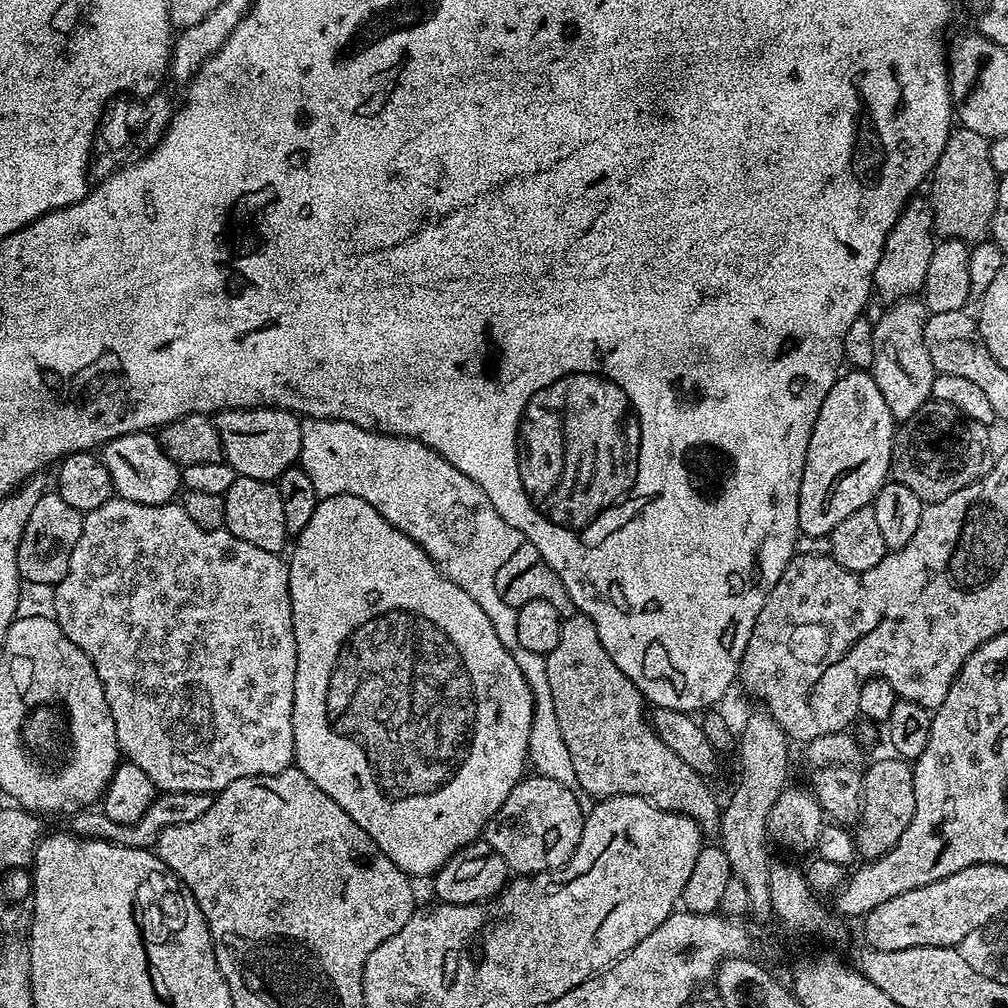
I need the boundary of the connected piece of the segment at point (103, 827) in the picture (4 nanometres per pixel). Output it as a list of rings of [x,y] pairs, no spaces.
[[[160,792],[152,805],[138,818],[138,822],[114,822],[106,818],[102,810],[80,810],[75,813],[71,831],[81,840],[110,840],[127,848],[155,849],[162,830],[170,830],[170,826],[186,826],[186,822],[194,822],[194,818],[202,818],[206,810],[210,810],[214,796],[210,792]]]

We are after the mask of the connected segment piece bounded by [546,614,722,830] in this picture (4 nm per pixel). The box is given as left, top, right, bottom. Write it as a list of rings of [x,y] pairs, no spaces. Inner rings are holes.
[[[577,614],[563,617],[562,634],[558,634],[558,646],[554,646],[554,650],[550,650],[550,654],[546,657],[546,678],[550,678],[550,694],[554,694],[554,714],[558,714],[558,726],[562,726],[562,738],[566,738],[566,747],[570,750],[570,759],[574,762],[576,783],[585,797],[588,795],[596,796],[595,798],[600,800],[609,800],[612,796],[637,796],[643,800],[651,800],[654,806],[658,806],[664,812],[681,812],[683,816],[689,816],[691,820],[700,825],[701,829],[708,830],[708,828],[717,827],[722,808],[719,803],[716,805],[716,796],[708,789],[708,784],[704,781],[707,779],[690,766],[686,766],[686,762],[682,762],[682,758],[678,758],[678,754],[674,754],[674,750],[670,750],[666,742],[658,738],[658,734],[652,728],[649,717],[646,715],[646,697],[640,693],[638,686],[634,686],[634,682],[630,682],[630,678],[626,678],[626,674],[622,674],[622,670],[618,670],[614,658],[606,654],[598,638],[598,630],[589,616]]]

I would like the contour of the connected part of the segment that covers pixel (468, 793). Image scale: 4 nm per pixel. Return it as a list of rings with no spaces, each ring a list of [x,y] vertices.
[[[350,494],[323,497],[317,503],[314,518],[310,518],[306,530],[302,530],[299,536],[295,537],[294,544],[296,544],[296,549],[292,552],[292,560],[287,561],[287,566],[288,589],[292,599],[294,642],[298,650],[298,666],[294,674],[294,706],[292,707],[294,746],[296,747],[295,767],[300,768],[302,774],[306,774],[306,778],[310,778],[310,782],[314,782],[314,786],[318,786],[318,790],[322,790],[330,798],[334,798],[334,802],[338,802],[338,806],[342,806],[342,810],[346,810],[346,814],[350,814],[350,818],[354,818],[354,822],[358,822],[358,826],[362,826],[362,830],[366,830],[366,834],[370,834],[372,841],[380,847],[382,854],[386,854],[386,858],[390,858],[390,862],[394,862],[394,866],[402,869],[409,878],[417,878],[416,876],[431,877],[454,853],[462,850],[468,844],[477,843],[481,839],[490,817],[502,806],[502,802],[506,802],[510,790],[514,790],[514,786],[519,780],[524,779],[526,765],[528,764],[528,739],[530,738],[530,726],[532,725],[530,686],[526,686],[526,678],[522,678],[522,670],[518,670],[516,656],[513,653],[508,653],[503,640],[496,633],[498,631],[497,625],[490,622],[488,612],[482,610],[482,606],[478,606],[478,602],[474,602],[474,598],[470,598],[470,594],[466,594],[466,590],[462,590],[462,586],[454,586],[454,582],[447,580],[438,570],[438,566],[433,560],[409,536],[402,534],[402,530],[398,530],[390,522],[386,522],[386,518],[382,518],[382,514],[378,514],[378,510],[374,510],[374,506],[370,506],[370,502],[366,502],[362,498],[354,498]]]

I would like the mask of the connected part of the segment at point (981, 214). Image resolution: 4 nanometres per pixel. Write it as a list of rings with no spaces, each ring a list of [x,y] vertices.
[[[961,126],[948,135],[946,146],[930,177],[932,223],[941,237],[962,240],[973,246],[989,235],[1000,182],[998,174],[990,166],[988,142],[982,134],[974,134],[974,130]]]

